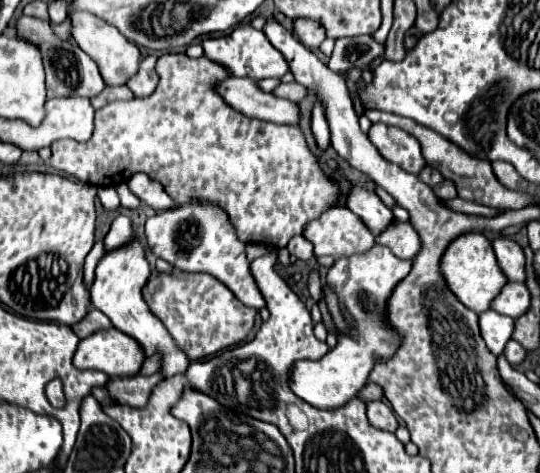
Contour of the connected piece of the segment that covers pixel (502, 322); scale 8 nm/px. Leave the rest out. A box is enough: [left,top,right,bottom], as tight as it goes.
[479,311,513,355]

